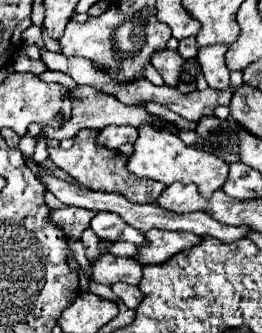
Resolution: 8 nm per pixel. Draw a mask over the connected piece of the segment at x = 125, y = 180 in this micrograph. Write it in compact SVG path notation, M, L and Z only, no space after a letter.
M81 129L75 135L75 145L65 151L61 147L49 147L49 159L63 171L67 171L77 183L81 183L87 189L93 191L109 191L109 193L121 193L133 203L155 203L159 193L165 189L159 181L149 181L143 177L133 177L133 173L127 171L127 157L121 151L111 151L95 143L97 131L93 129Z

